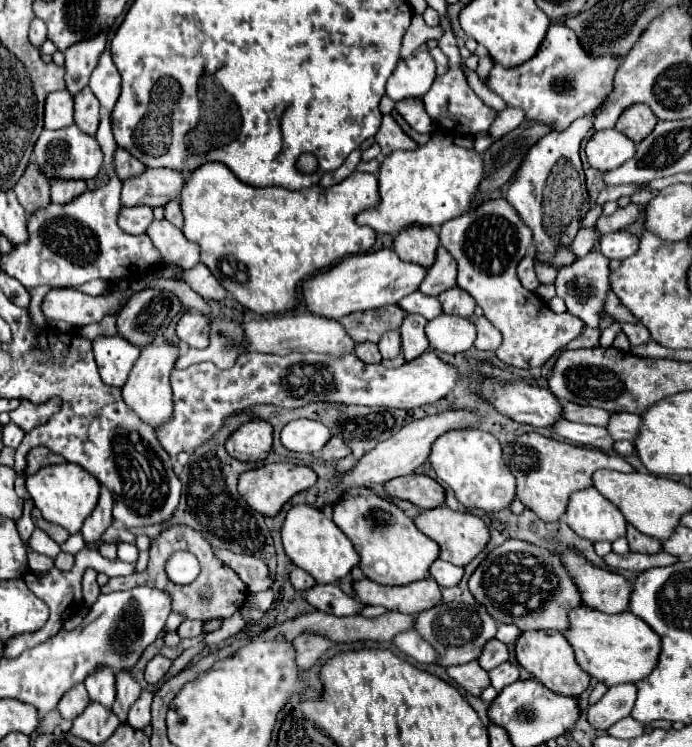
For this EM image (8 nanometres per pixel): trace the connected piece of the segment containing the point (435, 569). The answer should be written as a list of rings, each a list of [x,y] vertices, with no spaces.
[[[435,560],[429,568],[429,576],[443,588],[443,586],[457,586],[459,580],[463,578],[463,568],[459,566],[453,566],[449,562],[443,562],[443,560]]]

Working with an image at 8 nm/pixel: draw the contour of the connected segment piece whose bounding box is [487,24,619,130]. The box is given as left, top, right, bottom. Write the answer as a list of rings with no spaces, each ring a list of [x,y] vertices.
[[[551,24],[537,54],[523,66],[503,68],[493,66],[489,88],[499,94],[507,106],[523,108],[525,118],[551,124],[555,130],[565,130],[573,120],[595,110],[613,90],[613,76],[619,68],[615,58],[591,58],[583,54],[575,32],[565,24]]]

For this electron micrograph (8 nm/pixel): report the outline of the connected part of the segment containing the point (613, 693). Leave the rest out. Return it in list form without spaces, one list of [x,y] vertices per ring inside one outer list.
[[[627,682],[627,684],[615,684],[611,686],[605,696],[589,706],[587,720],[591,726],[597,730],[607,730],[621,718],[627,718],[633,710],[637,698],[637,688]]]

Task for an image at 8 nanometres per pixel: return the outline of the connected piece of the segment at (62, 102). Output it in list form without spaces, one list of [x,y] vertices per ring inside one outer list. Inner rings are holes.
[[[51,92],[45,100],[45,128],[47,130],[59,130],[73,124],[73,94],[63,92]]]

